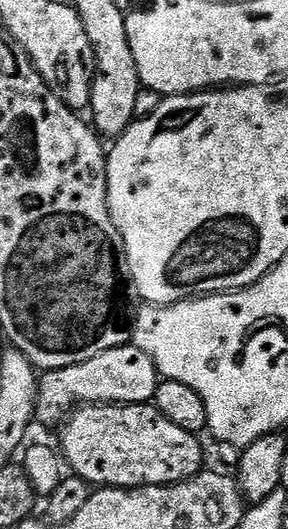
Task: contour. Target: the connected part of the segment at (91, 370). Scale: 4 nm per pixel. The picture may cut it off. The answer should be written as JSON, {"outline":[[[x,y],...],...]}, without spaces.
{"outline":[[[135,345],[106,349],[90,361],[70,365],[66,369],[45,371],[39,376],[36,388],[36,419],[59,424],[73,409],[81,405],[151,404],[156,398],[156,386],[162,382],[154,361]]]}

